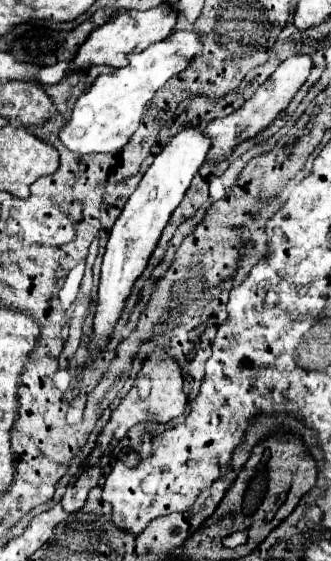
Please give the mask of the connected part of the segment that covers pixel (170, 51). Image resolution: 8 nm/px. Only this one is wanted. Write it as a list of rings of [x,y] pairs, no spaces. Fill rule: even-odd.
[[[176,31],[166,41],[154,43],[142,53],[130,53],[126,67],[120,67],[108,75],[98,75],[94,83],[78,95],[70,111],[70,119],[60,129],[58,139],[78,155],[120,151],[140,127],[146,103],[170,77],[186,69],[192,55],[198,55],[200,51],[202,51],[200,33]]]

